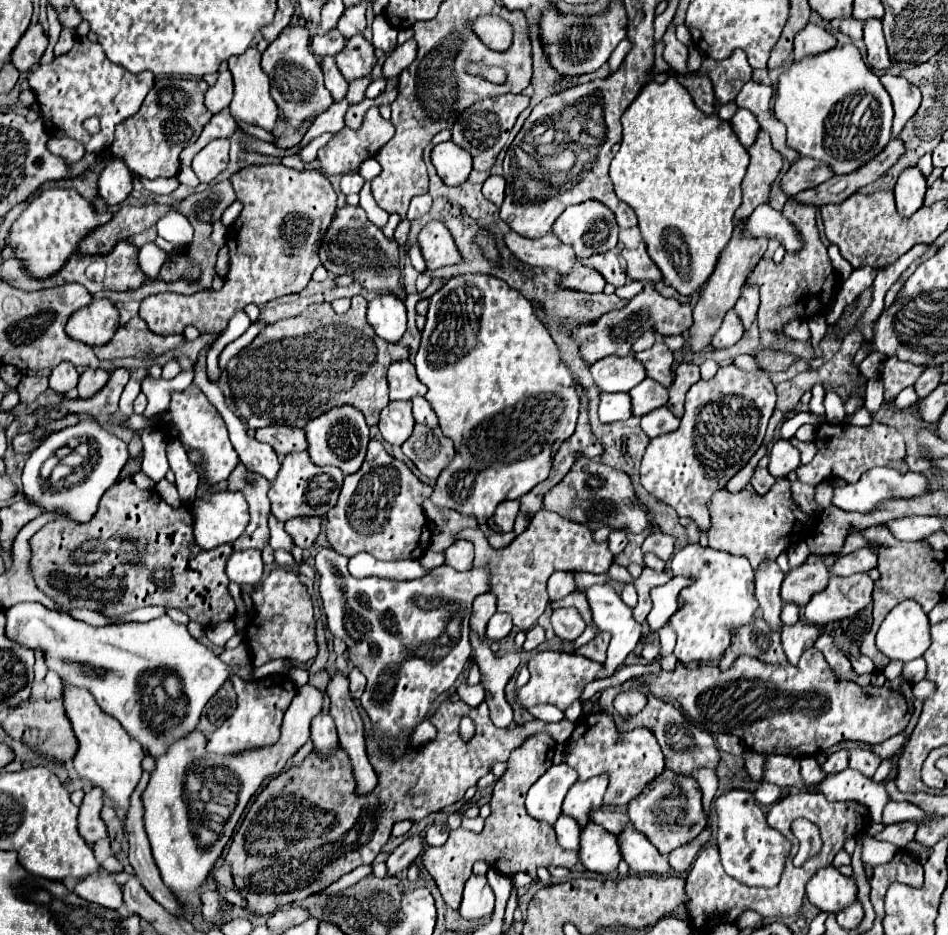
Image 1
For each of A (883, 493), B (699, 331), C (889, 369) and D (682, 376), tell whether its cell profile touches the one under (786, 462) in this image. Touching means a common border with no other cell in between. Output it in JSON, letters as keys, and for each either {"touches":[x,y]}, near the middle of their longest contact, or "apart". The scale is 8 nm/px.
{"A":"apart","B":"apart","C":"apart","D":"apart"}

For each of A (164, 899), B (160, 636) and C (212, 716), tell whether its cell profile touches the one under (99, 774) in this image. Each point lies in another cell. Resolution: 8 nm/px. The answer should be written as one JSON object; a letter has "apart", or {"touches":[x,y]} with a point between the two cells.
{"A":{"touches":[132,794]},"B":{"touches":[109,714]},"C":"apart"}

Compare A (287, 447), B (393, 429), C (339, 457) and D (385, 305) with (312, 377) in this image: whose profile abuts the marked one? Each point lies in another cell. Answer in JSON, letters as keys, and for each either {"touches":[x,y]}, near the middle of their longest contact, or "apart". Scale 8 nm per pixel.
{"A":{"touches":[281,424]},"B":{"touches":[380,413]},"C":{"touches":[341,406]},"D":{"touches":[379,335]}}

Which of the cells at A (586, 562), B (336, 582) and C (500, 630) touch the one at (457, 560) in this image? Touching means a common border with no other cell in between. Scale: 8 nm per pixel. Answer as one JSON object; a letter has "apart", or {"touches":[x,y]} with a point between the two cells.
{"A":{"touches":[474,549]},"B":{"touches":[457,570]},"C":"apart"}

